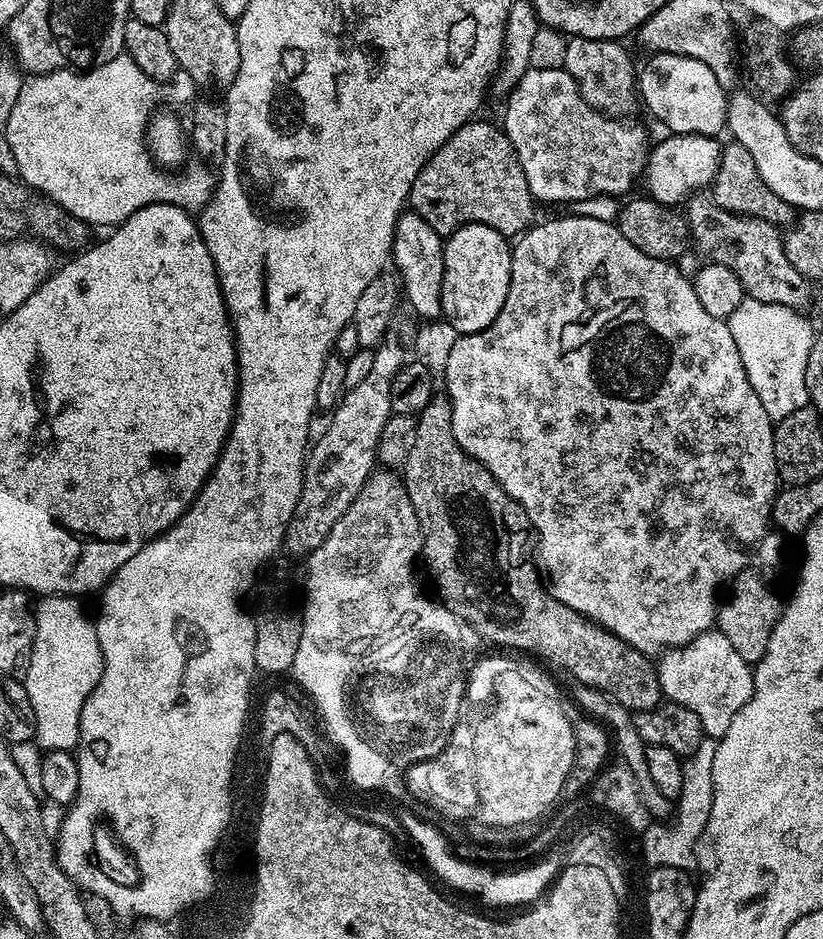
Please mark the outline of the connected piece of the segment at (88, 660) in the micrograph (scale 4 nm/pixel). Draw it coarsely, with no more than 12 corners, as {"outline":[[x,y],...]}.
{"outline":[[75,596],[35,605],[35,743],[72,752],[104,669]]}

